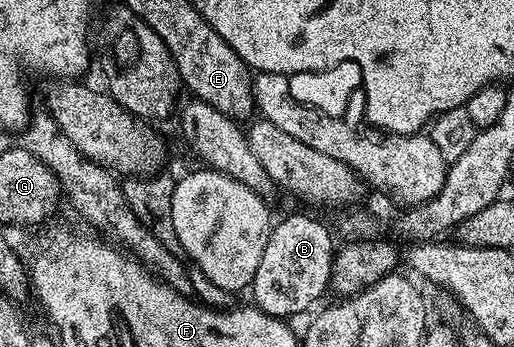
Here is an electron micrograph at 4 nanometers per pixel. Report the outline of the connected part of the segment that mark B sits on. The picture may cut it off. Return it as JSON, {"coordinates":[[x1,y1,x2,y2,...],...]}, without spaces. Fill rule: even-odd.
{"coordinates":[[294,213,279,225,277,222,270,230,268,247,264,247,264,259,260,259,260,267,256,267,253,304,270,317,291,319,304,312,328,289,335,252,336,244,329,231,316,218,306,213]]}

